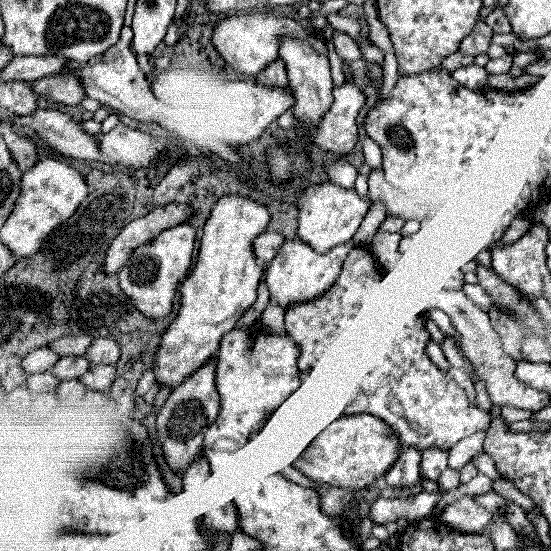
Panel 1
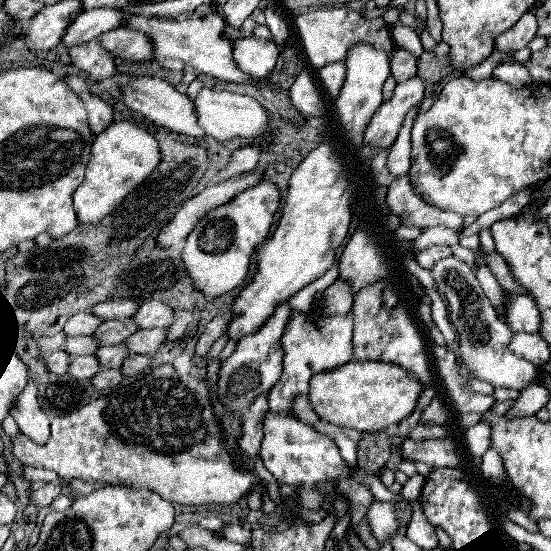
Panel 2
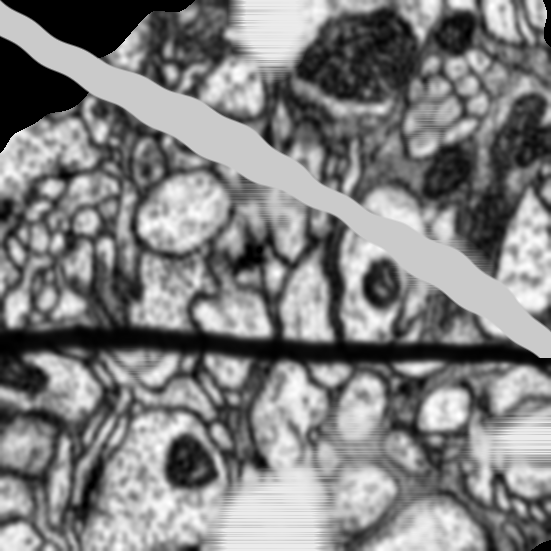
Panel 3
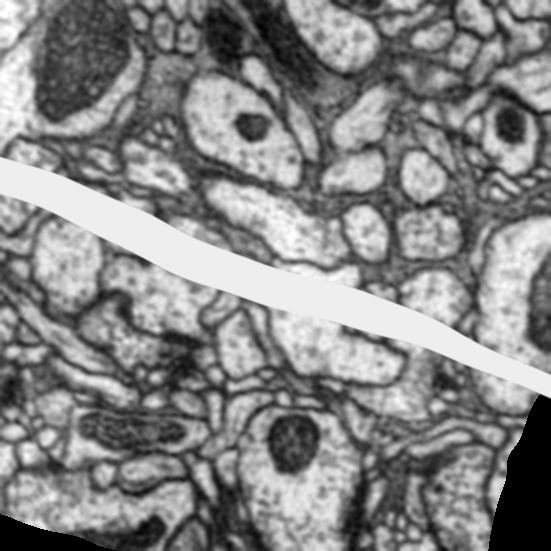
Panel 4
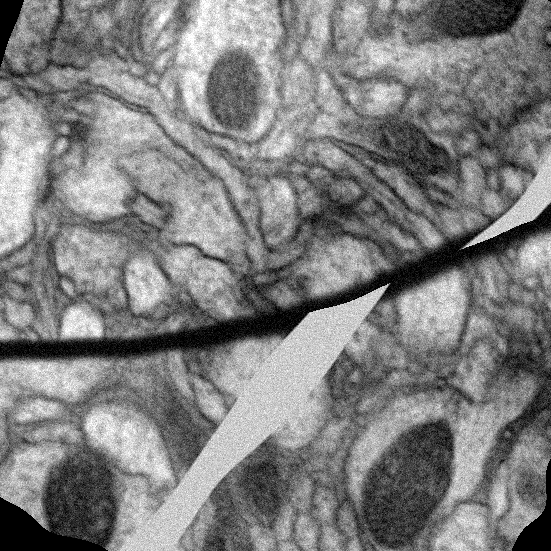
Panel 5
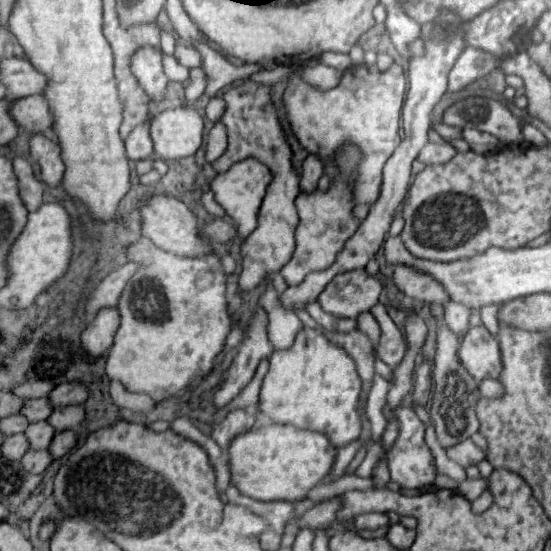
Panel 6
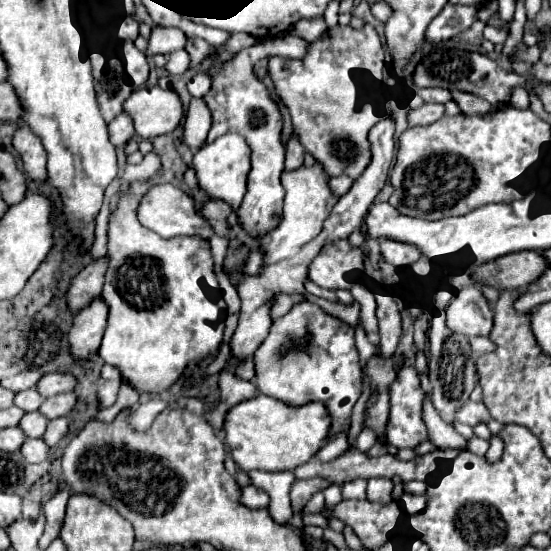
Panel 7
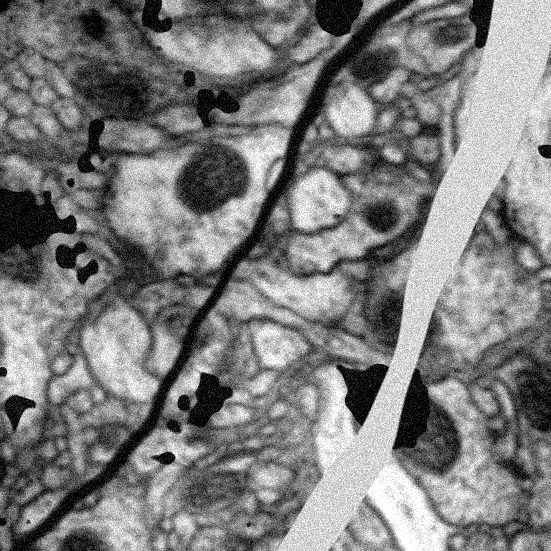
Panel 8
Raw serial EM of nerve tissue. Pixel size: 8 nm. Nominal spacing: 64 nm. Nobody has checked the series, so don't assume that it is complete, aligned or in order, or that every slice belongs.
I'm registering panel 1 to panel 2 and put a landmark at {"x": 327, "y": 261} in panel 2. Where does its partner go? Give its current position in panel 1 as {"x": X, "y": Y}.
{"x": 250, "y": 297}

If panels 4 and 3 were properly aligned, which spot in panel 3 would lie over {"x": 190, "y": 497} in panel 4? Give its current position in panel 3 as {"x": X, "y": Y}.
{"x": 84, "y": 395}

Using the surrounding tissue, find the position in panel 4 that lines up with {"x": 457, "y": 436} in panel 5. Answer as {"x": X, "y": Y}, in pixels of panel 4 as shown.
{"x": 34, "y": 107}

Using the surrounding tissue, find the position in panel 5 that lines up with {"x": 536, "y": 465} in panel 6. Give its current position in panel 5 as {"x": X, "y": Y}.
{"x": 498, "y": 90}

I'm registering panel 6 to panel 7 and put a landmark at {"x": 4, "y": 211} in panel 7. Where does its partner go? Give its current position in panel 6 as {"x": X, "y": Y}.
{"x": 16, "y": 222}

